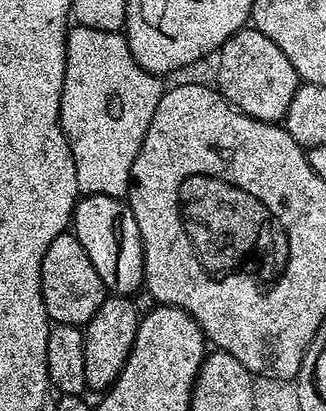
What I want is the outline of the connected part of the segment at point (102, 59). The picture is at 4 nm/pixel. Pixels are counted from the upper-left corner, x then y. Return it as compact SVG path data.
M77 24L67 29L64 88L58 120L70 145L72 160L76 164L78 189L83 195L103 194L121 199L127 197L136 152L140 152L140 144L144 144L144 132L148 132L148 124L152 124L156 104L160 104L164 93L162 82L159 75L150 74L140 68L140 64L136 64L126 43L125 33Z

